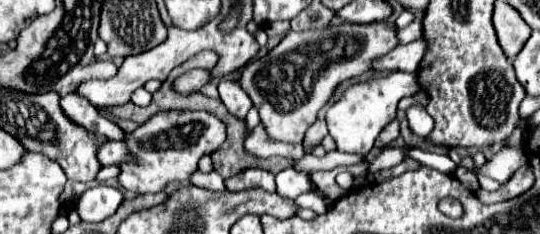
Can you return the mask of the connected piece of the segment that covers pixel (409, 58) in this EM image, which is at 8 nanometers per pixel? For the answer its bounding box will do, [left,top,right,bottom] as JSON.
[374,39,426,71]

